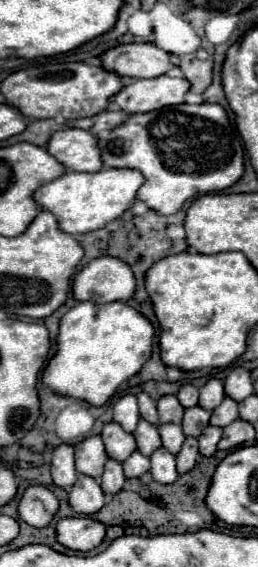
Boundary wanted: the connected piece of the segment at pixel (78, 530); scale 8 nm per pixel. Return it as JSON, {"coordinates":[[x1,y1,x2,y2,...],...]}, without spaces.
{"coordinates":[[69,517,57,521,57,539,73,551,91,551,103,543,105,523,91,517]]}

